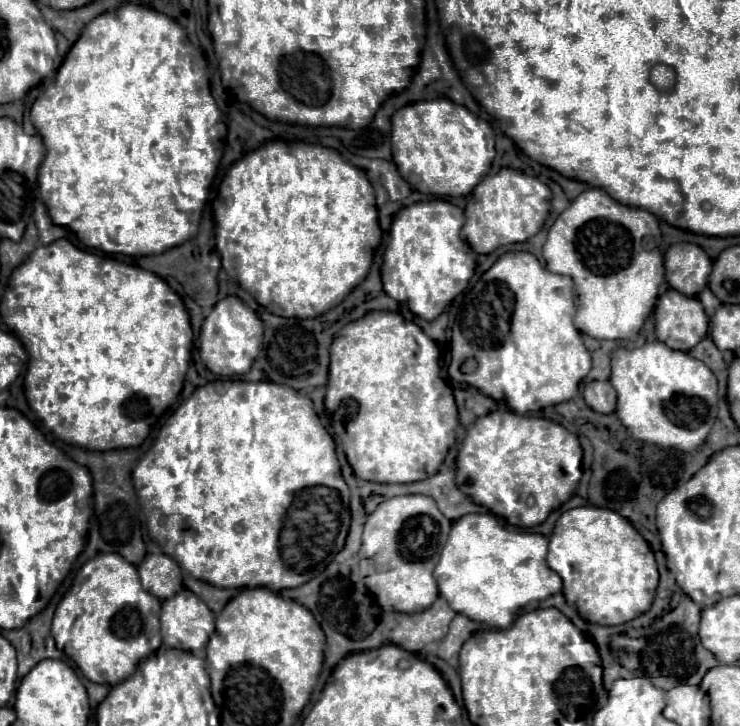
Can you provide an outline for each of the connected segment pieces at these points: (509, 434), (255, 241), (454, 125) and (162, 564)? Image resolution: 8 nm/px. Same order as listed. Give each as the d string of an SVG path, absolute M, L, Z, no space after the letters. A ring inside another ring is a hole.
M495 410L487 416L477 418L469 428L467 436L457 454L457 486L475 504L489 508L495 516L507 520L519 528L533 528L543 524L547 516L567 502L583 476L583 450L575 434L561 424L543 417L521 415L511 410Z
M269 141L261 145L261 148L245 154L241 160L237 160L229 168L229 172L225 174L225 178L219 186L219 194L213 200L213 212L215 212L215 222L217 222L215 242L217 242L217 252L221 254L221 260L223 260L223 270L231 278L235 278L241 284L241 288L245 288L271 314L285 318L299 318L300 320L317 318L317 316L325 314L329 308L341 304L343 298L357 284L361 284L365 280L365 276L371 268L373 250L381 242L381 228L379 228L379 220L377 220L375 194L373 194L373 186L367 180L365 172L347 160L343 160L343 156L337 150L301 141L295 141L295 144L285 141Z
M449 98L423 100L403 106L391 116L391 148L399 174L437 184L411 184L423 194L467 196L489 172L495 158L495 132L489 122L477 118L465 106Z
M147 554L137 570L143 588L147 588L147 592L157 596L159 600L167 600L183 588L181 568L167 554Z

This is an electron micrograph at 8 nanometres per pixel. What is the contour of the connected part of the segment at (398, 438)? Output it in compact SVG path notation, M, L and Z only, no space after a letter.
M369 312L361 320L349 322L335 336L331 344L325 408L331 428L341 438L357 478L369 482L425 480L439 470L445 454L455 443L455 428L459 426L457 406L453 389L439 375L442 355L435 344L419 326L397 312Z

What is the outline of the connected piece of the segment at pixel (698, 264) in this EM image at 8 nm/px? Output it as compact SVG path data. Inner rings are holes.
M679 242L665 252L665 276L677 292L697 296L707 286L709 274L711 260L697 244Z

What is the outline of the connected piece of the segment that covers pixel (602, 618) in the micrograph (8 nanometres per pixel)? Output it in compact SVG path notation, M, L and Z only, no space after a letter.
M607 508L567 510L549 540L547 564L563 578L563 594L593 624L617 626L645 614L655 598L659 572L647 540L627 518Z

